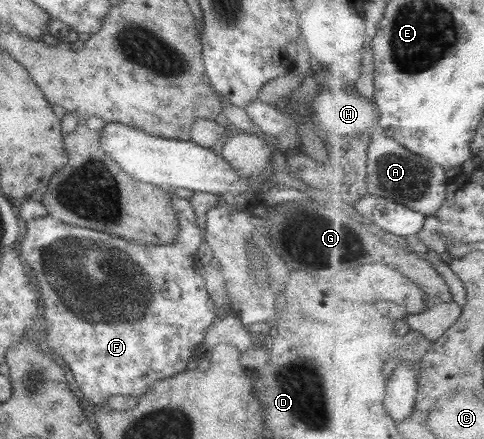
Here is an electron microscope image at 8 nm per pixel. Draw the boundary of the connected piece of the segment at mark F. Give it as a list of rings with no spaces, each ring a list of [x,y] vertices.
[[[182,188],[175,189],[175,192],[171,195],[171,208],[177,218],[179,230],[176,241],[163,246],[146,246],[145,244],[135,243],[135,240],[125,240],[125,235],[123,237],[111,237],[111,235],[107,235],[105,232],[97,232],[85,227],[61,223],[61,221],[57,221],[47,214],[44,217],[23,222],[26,233],[25,238],[19,245],[18,257],[28,266],[31,276],[40,290],[43,300],[46,343],[62,357],[65,365],[69,367],[72,373],[73,379],[77,384],[77,389],[91,403],[106,407],[109,398],[119,394],[139,398],[149,390],[149,386],[153,386],[160,379],[171,377],[172,375],[185,371],[187,362],[190,361],[191,355],[195,352],[196,345],[203,340],[205,331],[213,324],[213,318],[218,314],[216,308],[213,306],[210,295],[205,289],[204,279],[198,269],[193,266],[193,258],[191,258],[197,253],[201,239],[201,232],[196,224],[194,212],[188,201],[192,195],[193,192],[191,190]]]

